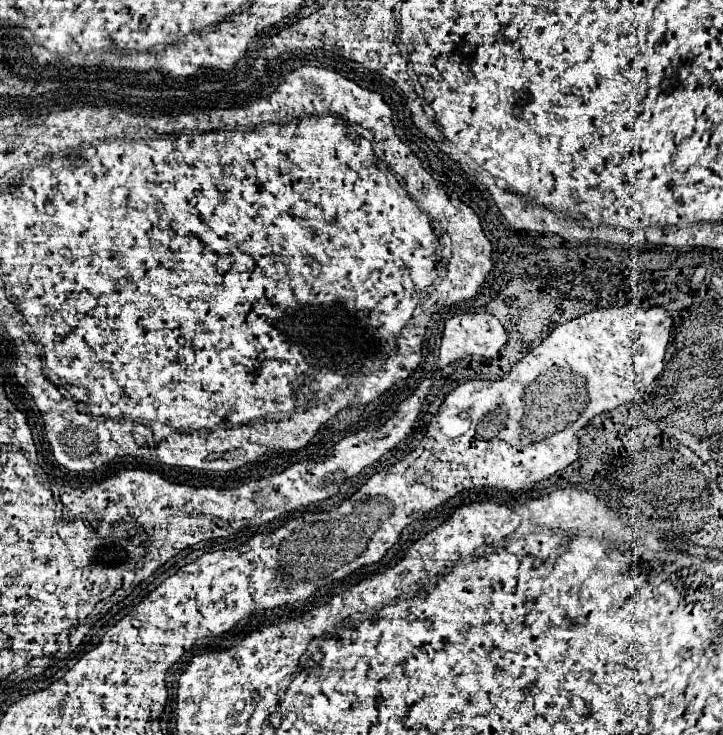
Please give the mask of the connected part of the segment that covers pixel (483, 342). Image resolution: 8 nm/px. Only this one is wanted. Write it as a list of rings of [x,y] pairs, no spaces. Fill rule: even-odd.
[[[458,314],[444,324],[440,366],[448,366],[468,354],[484,358],[498,356],[506,344],[506,332],[492,314]]]

